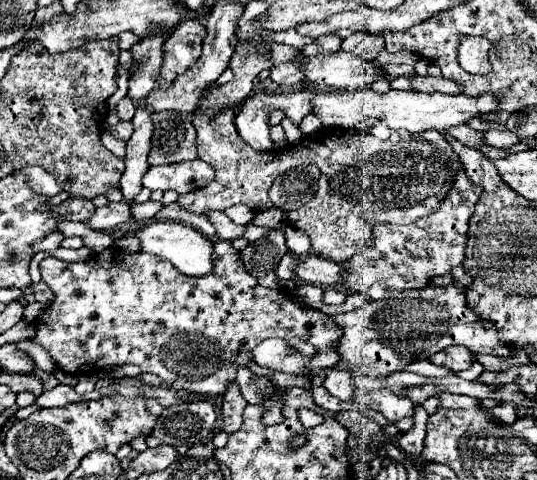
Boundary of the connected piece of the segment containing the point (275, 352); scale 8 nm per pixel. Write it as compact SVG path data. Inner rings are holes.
M281 338L262 341L253 349L252 355L259 366L290 374L303 373L308 361L299 352L291 352L288 343Z

